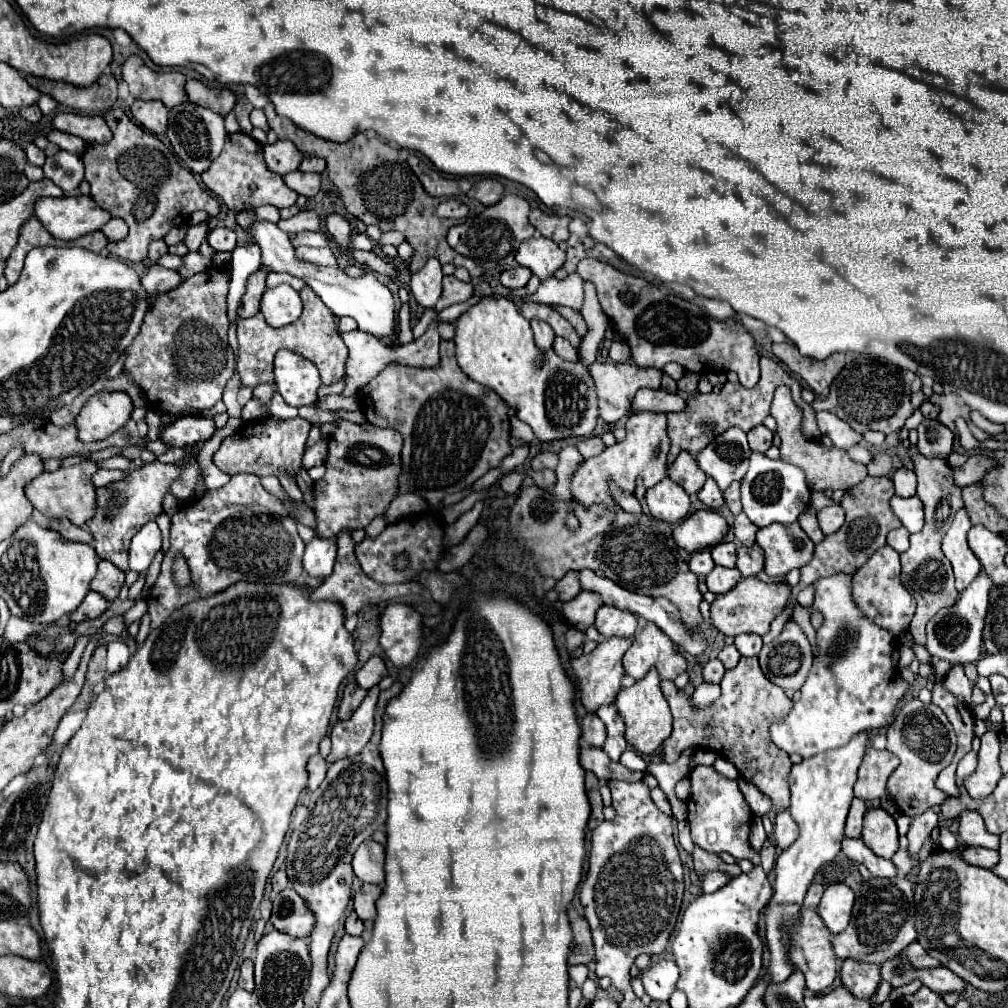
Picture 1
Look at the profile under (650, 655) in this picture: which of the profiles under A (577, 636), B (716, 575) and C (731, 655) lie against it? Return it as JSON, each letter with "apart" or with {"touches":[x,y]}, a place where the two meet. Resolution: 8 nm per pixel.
{"A":"apart","B":"apart","C":"apart"}

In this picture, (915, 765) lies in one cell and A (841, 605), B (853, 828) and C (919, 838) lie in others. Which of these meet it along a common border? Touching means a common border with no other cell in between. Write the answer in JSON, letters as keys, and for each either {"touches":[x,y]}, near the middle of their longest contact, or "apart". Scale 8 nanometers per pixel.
{"A":{"touches":[896,712]},"B":"apart","C":{"touches":[922,812]}}

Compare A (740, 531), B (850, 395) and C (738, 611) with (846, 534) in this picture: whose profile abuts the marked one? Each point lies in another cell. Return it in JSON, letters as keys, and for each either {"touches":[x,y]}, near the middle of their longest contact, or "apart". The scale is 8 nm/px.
{"A":"apart","B":"apart","C":{"touches":[789,596]}}

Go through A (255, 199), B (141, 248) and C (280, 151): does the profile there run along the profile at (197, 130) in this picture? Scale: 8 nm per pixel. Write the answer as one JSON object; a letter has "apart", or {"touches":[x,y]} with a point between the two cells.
{"A":{"touches":[217,155]},"B":{"touches":[181,161]},"C":"apart"}

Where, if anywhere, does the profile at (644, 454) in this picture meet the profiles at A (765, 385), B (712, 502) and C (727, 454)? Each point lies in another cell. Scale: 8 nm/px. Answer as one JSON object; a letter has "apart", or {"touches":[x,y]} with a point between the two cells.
{"A":{"touches":[669,439]},"B":"apart","C":"apart"}

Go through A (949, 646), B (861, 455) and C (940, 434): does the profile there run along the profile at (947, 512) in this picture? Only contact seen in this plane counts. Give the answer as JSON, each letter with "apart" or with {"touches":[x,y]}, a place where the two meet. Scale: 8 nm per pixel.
{"A":{"touches":[935,614]},"B":"apart","C":{"touches":[928,456]}}

